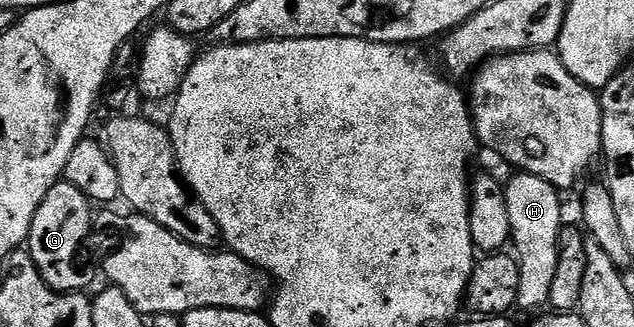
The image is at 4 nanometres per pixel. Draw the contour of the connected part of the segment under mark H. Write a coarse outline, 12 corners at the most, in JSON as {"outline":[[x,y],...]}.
{"outline":[[539,175],[504,182],[519,267],[516,308],[549,305],[562,194]]}

